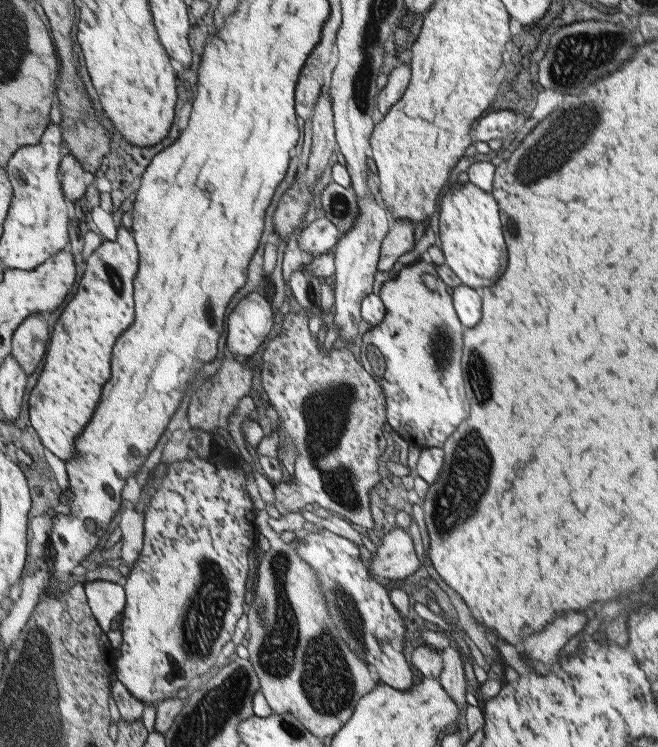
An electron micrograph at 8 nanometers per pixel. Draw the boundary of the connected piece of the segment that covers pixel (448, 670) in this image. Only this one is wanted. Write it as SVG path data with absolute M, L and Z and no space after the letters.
M454 644L440 649L440 652L444 659L444 668L439 682L450 692L454 701L459 703L459 709L465 712L468 706L466 693L469 687L464 677L464 660L462 660L461 653Z

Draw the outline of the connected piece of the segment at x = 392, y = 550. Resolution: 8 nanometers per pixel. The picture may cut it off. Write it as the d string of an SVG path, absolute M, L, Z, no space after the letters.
M401 527L393 528L384 536L384 542L382 546L378 544L370 564L376 578L397 581L416 572L420 565L412 537Z

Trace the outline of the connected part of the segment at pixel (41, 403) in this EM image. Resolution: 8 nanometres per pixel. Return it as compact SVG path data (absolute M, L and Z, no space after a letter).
M121 226L118 240L106 240L89 257L87 271L85 272L80 290L76 298L70 301L70 306L60 317L60 322L54 332L54 340L48 354L46 372L38 384L38 388L32 394L32 422L42 434L42 443L46 449L54 450L59 458L68 462L76 458L79 453L78 440L86 426L91 424L104 394L104 386L112 380L112 360L114 360L114 348L120 340L120 336L126 333L136 323L136 287L135 282L141 269L141 250L134 232Z

